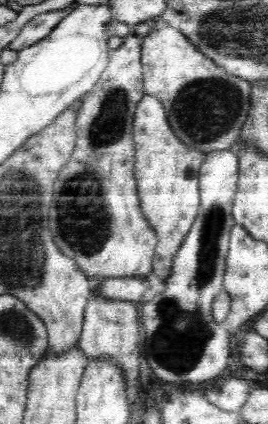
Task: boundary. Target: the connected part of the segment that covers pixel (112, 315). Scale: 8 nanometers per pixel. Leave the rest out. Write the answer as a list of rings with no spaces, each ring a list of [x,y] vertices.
[[[94,277],[91,280],[90,302],[87,302],[86,314],[81,330],[80,350],[89,361],[103,360],[114,362],[122,370],[123,377],[126,378],[126,396],[131,402],[131,406],[137,400],[137,382],[139,382],[139,310],[132,302],[111,301],[98,294],[98,283],[102,277]]]

